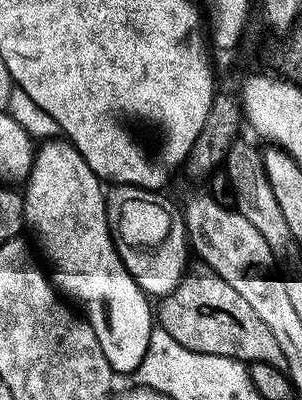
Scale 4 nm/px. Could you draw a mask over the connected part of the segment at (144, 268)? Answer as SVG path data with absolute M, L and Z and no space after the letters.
M121 184L112 187L106 193L107 221L111 237L115 243L117 254L125 262L125 270L141 286L141 290L151 298L162 298L168 292L173 292L176 286L183 281L188 271L187 252L189 256L189 241L187 239L187 226L182 211L171 200L163 197L164 193L149 188L138 188L132 184Z

